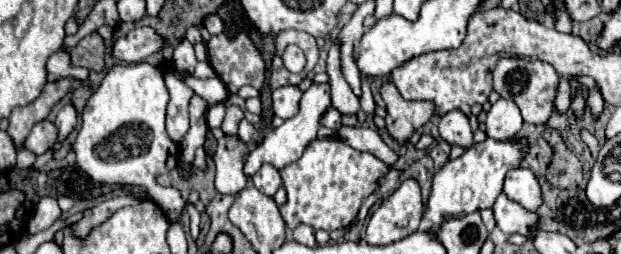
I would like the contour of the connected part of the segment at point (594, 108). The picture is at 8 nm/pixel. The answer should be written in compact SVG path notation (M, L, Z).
M592 87L588 89L588 103L590 103L590 113L592 113L592 119L598 121L602 111L604 111L604 97L600 93L598 87Z

